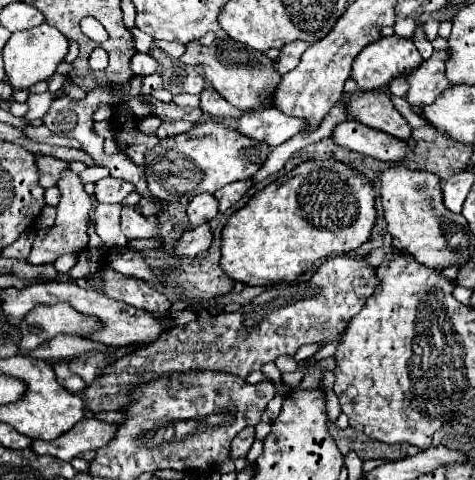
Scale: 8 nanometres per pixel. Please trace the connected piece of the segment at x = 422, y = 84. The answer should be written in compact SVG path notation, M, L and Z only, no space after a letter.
M434 52L430 60L424 60L418 70L406 76L406 82L410 86L406 100L414 112L422 114L422 108L426 104L432 104L448 88L448 80L444 78L446 60L448 52Z

